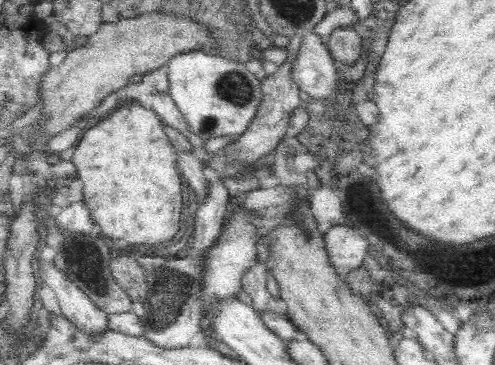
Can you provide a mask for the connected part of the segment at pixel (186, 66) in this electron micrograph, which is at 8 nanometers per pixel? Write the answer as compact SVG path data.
M187 52L175 56L169 64L169 76L171 76L171 86L169 86L169 96L177 102L179 110L183 112L185 120L189 122L189 130L199 134L205 142L211 138L241 138L251 124L255 122L259 114L259 106L263 104L263 82L257 80L241 62L227 62L221 58L221 54L213 52Z

